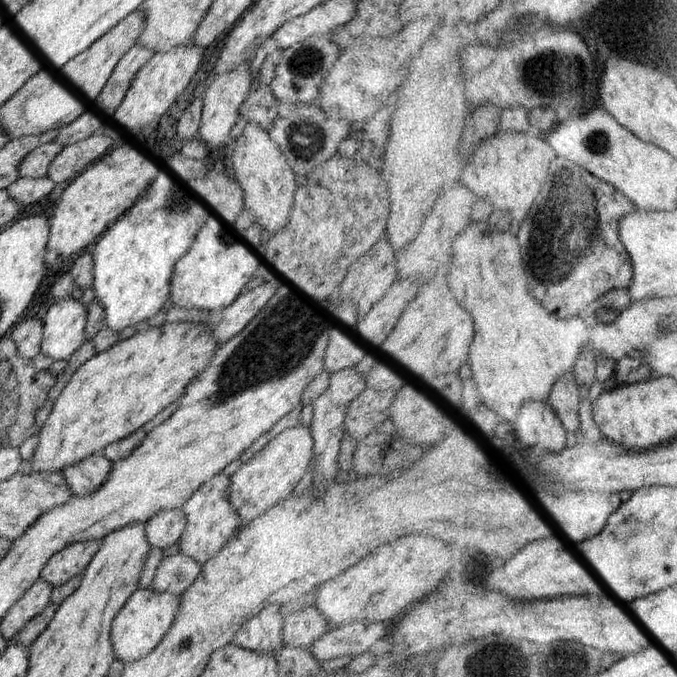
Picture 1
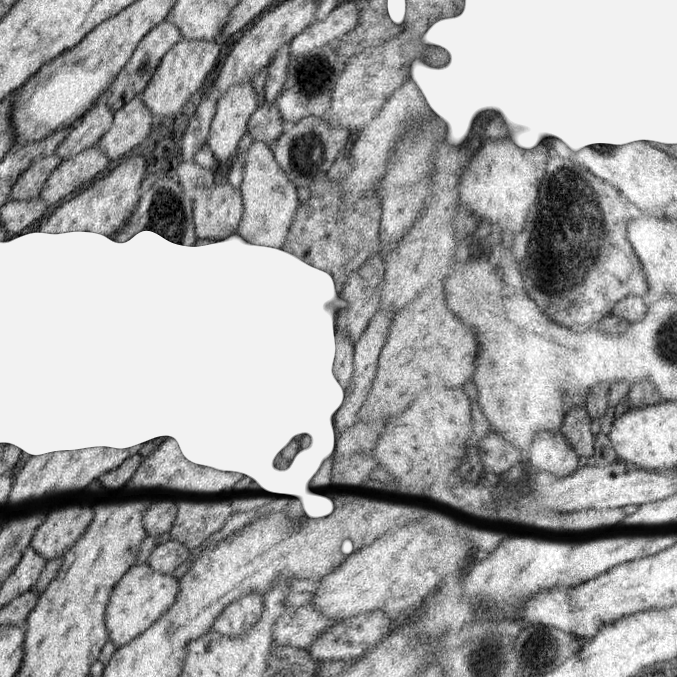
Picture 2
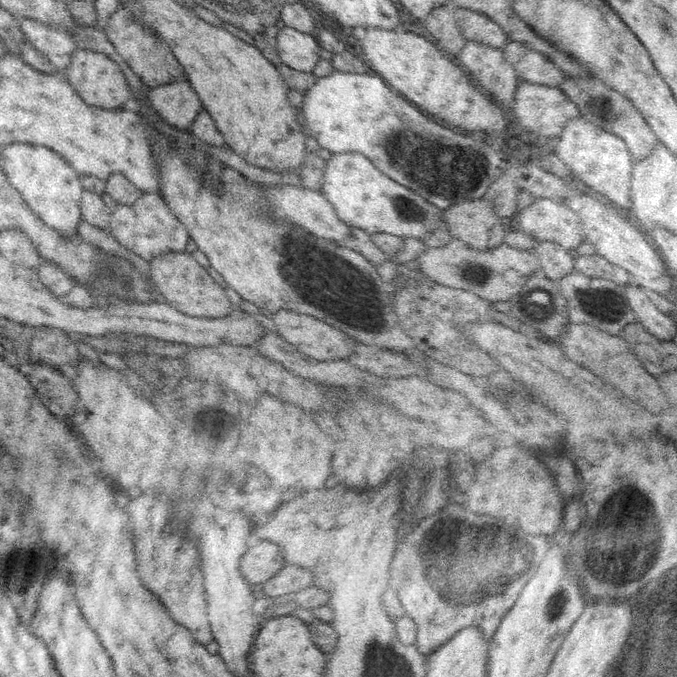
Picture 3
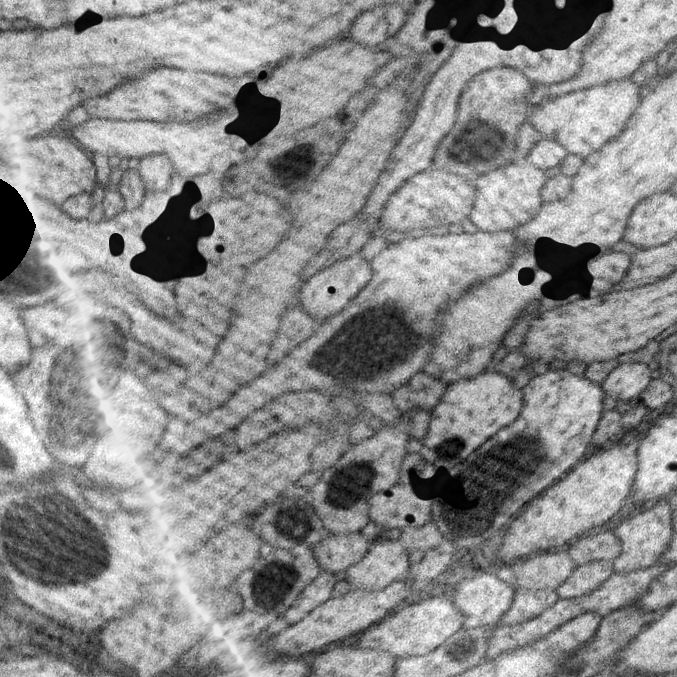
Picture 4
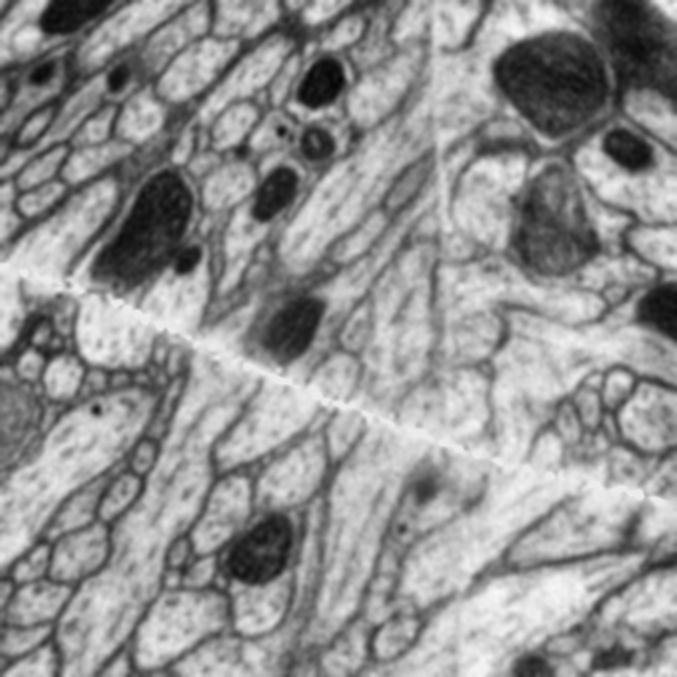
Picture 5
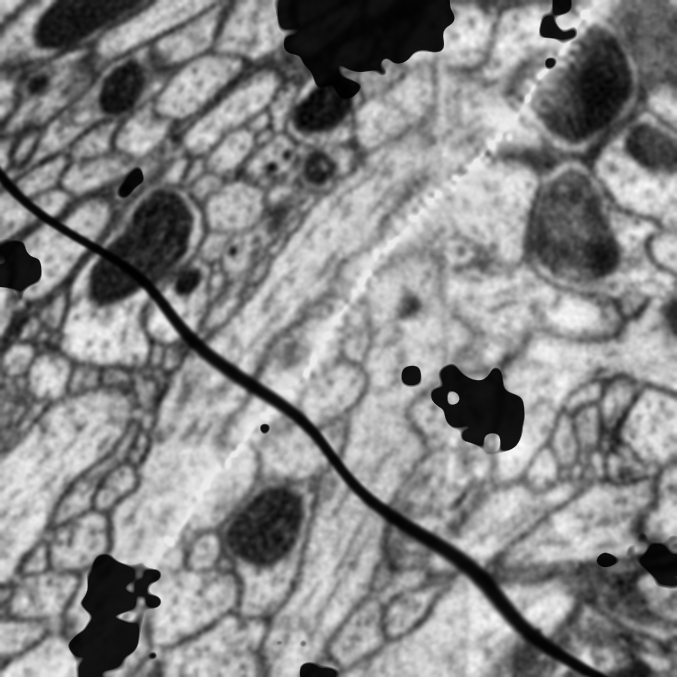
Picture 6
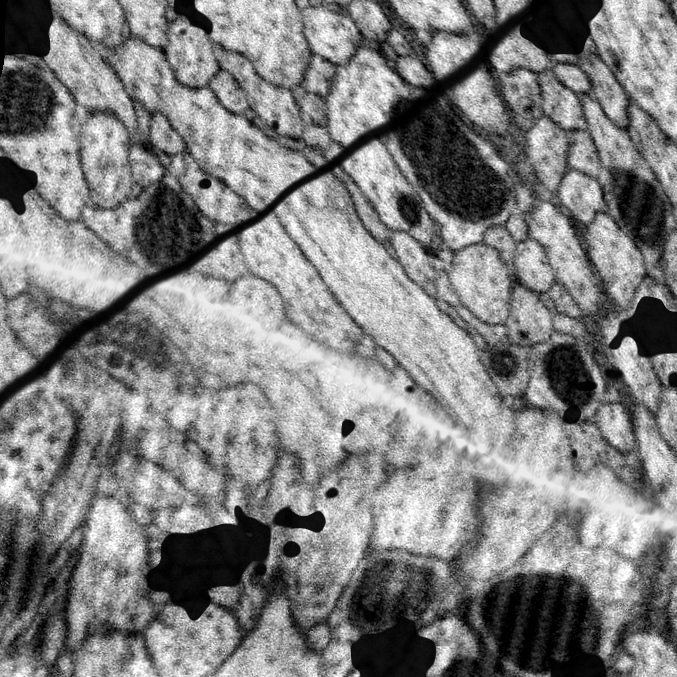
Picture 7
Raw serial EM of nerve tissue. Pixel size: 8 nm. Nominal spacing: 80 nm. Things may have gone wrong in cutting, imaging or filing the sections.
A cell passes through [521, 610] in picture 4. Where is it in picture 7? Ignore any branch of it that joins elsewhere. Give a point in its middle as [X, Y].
[582, 158]

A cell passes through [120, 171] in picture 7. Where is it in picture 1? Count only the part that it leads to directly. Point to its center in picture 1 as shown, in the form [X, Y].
[140, 627]

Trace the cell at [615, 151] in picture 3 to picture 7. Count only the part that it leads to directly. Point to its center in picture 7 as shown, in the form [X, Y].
[618, 262]

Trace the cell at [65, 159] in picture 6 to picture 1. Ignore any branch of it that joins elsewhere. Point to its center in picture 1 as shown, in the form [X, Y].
[35, 165]

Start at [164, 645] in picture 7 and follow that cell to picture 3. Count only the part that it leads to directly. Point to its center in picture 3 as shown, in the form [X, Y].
[284, 662]

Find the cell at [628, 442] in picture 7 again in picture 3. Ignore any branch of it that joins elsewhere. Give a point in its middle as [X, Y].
[661, 325]

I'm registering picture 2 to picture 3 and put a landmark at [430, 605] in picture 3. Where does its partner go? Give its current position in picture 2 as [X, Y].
[606, 283]

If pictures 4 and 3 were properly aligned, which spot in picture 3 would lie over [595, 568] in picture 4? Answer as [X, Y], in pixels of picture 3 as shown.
[467, 30]

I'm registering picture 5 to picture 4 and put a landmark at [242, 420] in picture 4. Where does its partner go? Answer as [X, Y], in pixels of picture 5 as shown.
[385, 222]

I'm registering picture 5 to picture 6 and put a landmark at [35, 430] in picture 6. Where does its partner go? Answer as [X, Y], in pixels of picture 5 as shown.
[46, 439]

